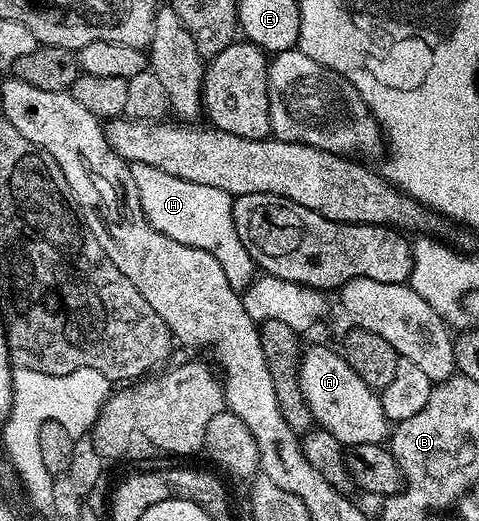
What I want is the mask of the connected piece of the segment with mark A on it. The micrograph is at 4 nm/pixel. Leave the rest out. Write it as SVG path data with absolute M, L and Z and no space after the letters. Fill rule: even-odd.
M312 347L309 351L307 348L303 352L299 368L299 392L315 422L323 430L334 433L334 437L338 437L340 443L353 447L367 443L384 443L389 438L390 424L380 404L379 394L373 388L368 387L366 381L358 377L358 373L354 373L354 369L344 360L339 350L331 351L328 347Z

